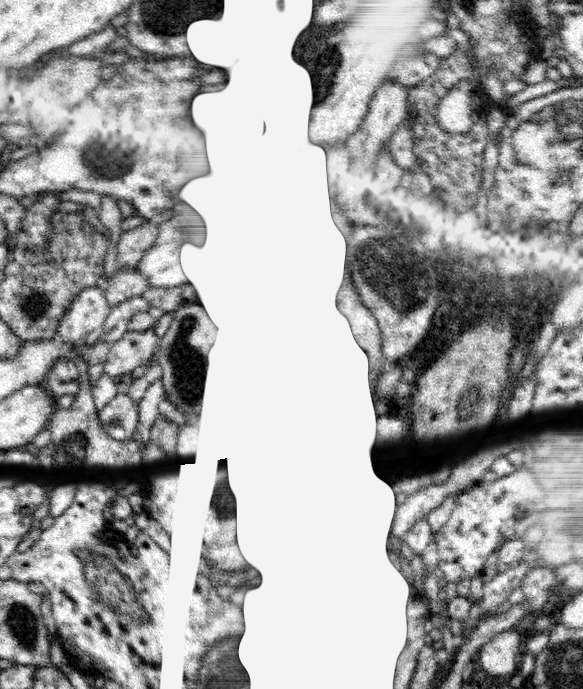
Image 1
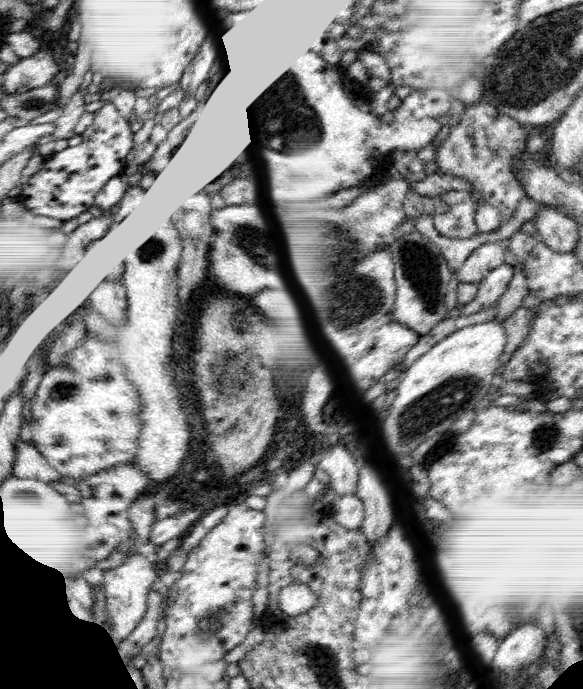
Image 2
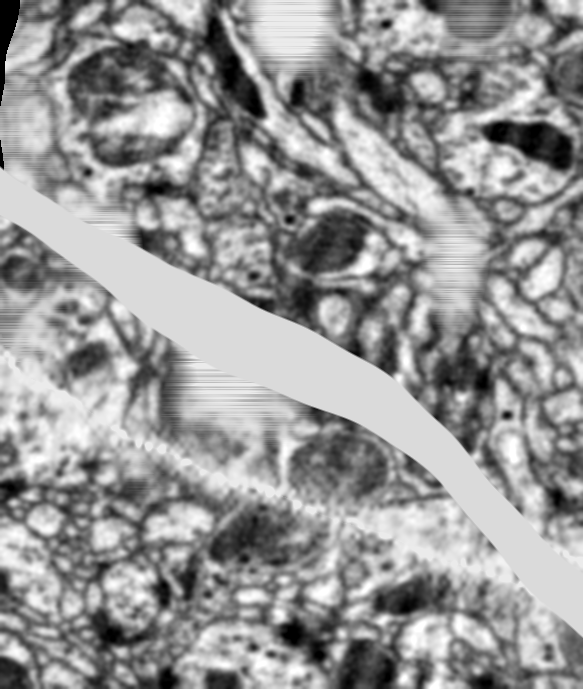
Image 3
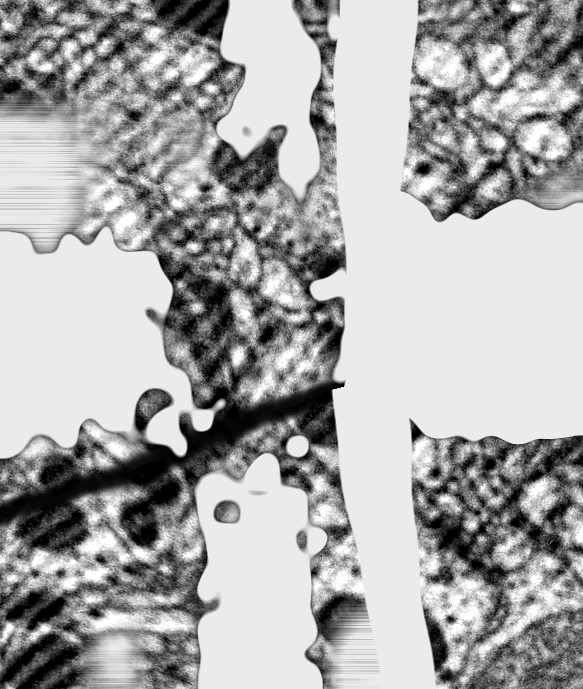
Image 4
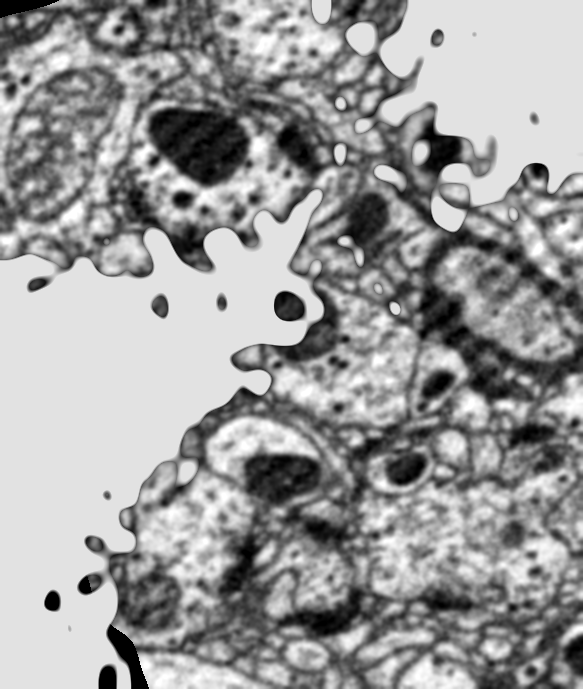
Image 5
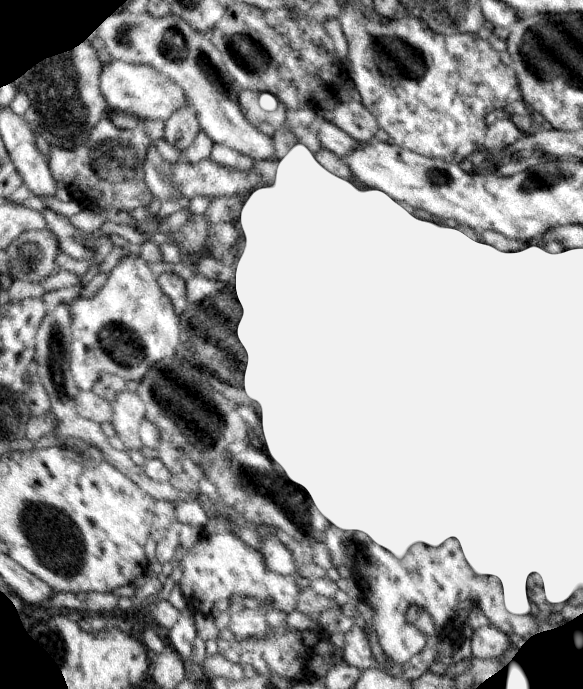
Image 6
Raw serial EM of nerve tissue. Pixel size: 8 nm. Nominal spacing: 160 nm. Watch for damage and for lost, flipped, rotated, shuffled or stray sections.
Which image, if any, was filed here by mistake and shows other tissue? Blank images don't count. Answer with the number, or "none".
none

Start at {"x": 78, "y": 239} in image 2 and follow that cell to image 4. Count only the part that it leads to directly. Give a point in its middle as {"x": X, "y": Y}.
{"x": 50, "y": 451}

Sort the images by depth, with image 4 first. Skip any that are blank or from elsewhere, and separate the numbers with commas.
4, 5, 2, 1, 6, 3

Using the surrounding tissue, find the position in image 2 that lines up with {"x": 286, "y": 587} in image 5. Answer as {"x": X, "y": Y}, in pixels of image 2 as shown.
{"x": 519, "y": 462}

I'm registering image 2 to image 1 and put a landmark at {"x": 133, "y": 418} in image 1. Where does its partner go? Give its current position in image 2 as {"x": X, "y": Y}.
{"x": 455, "y": 212}

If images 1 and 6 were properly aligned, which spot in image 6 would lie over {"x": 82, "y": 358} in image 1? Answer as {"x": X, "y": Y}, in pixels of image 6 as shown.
{"x": 216, "y": 121}

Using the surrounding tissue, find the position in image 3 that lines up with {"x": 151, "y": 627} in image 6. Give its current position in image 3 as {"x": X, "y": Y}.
{"x": 114, "y": 687}

